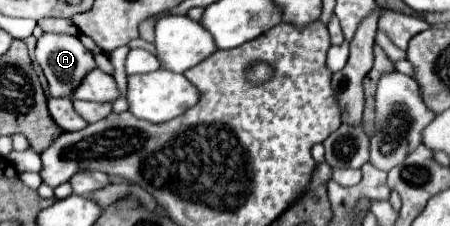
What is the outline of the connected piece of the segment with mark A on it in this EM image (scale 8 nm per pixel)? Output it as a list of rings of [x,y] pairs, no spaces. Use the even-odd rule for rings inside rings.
[[[44,33],[36,43],[36,61],[48,79],[52,97],[70,95],[84,73],[96,67],[82,41],[64,33]]]

